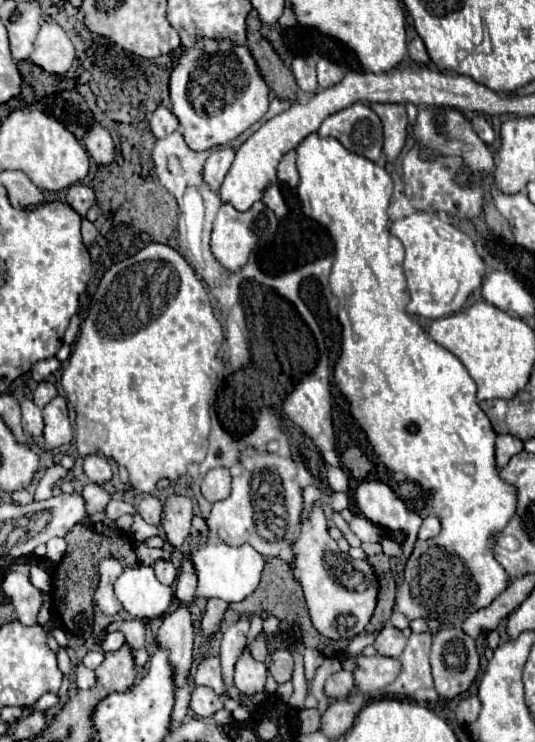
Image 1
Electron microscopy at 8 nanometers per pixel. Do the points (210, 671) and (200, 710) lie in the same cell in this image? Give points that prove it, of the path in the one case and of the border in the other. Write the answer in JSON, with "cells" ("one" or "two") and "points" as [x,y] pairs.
{"cells":"two","points":[[196,686],[211,687],[218,695],[224,696]]}

